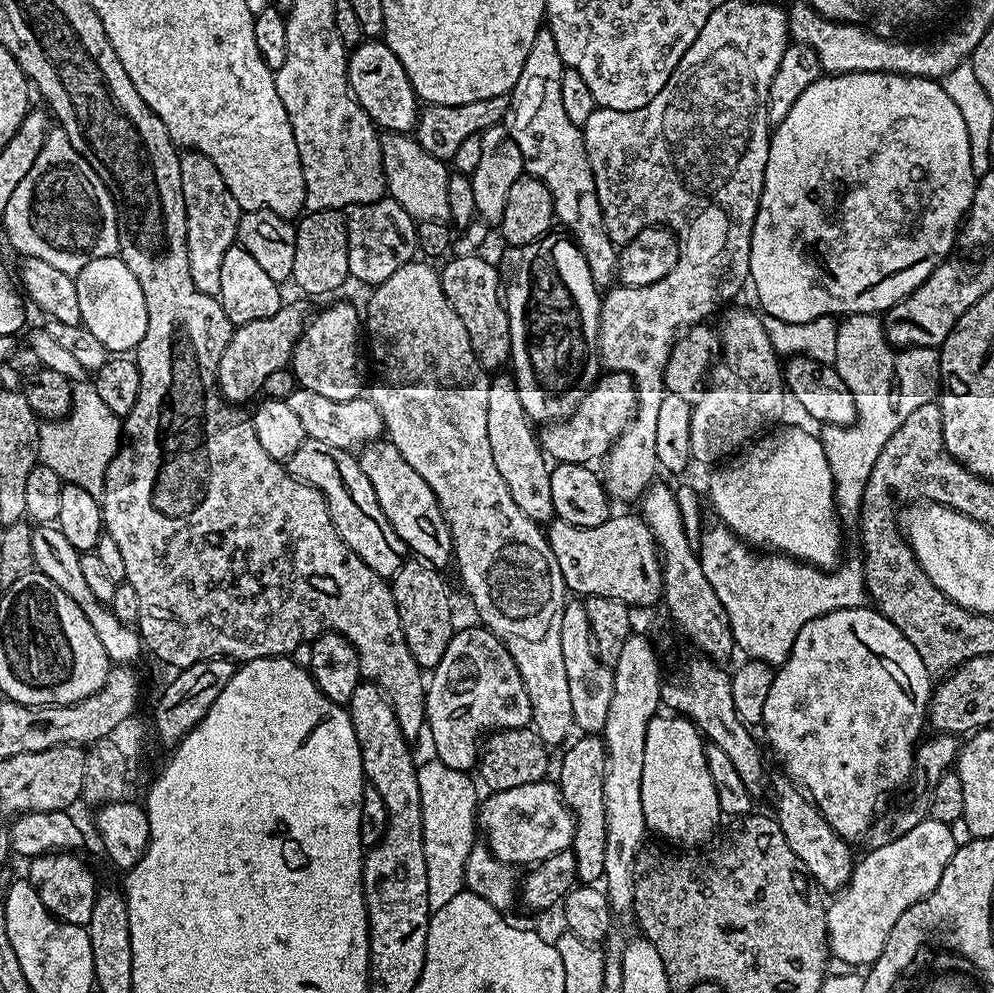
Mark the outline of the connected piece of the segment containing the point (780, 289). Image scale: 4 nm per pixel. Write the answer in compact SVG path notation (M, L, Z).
M847 72L841 76L821 75L799 96L798 102L790 106L790 114L775 125L768 141L768 161L762 186L762 198L750 238L751 287L756 287L756 300L764 307L765 317L781 320L787 324L811 325L811 320L823 316L843 317L845 314L871 312L883 314L906 298L934 270L953 255L952 247L958 244L958 233L962 221L972 205L977 177L970 162L970 134L966 134L966 122L958 106L954 106L950 94L946 94L943 83L927 76L899 76L897 72Z

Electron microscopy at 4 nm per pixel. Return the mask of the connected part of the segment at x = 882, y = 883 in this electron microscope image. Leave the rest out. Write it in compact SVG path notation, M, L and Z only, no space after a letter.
M934 819L918 822L914 830L902 834L902 838L894 838L894 842L886 842L886 846L865 851L865 856L855 861L852 876L846 887L831 897L832 905L826 908L828 917L828 951L844 964L863 964L869 966L882 954L886 938L890 938L890 930L894 930L894 922L914 906L914 902L924 900L931 894L942 878L942 870L950 862L958 847L958 839L949 825Z

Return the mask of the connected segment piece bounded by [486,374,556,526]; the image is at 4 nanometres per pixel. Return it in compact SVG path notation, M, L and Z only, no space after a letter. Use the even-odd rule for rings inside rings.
M504 374L493 375L490 379L490 399L486 406L486 431L490 434L490 454L494 454L494 466L498 466L498 474L502 474L506 490L510 490L510 498L518 502L520 509L531 520L544 526L556 515L554 502L550 498L550 460L540 449L537 429L533 421L528 419L522 406L522 398L518 398L515 379L508 374L500 375Z

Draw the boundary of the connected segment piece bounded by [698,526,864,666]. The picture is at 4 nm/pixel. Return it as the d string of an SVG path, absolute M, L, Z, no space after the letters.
M715 527L706 529L700 540L698 536L698 555L706 578L712 580L714 594L726 606L726 618L730 618L737 645L743 648L744 644L745 657L782 665L794 646L794 638L798 638L798 630L806 622L830 614L835 608L859 607L858 592L864 588L863 559L845 559L831 570L815 568L783 554L757 555L728 528Z

